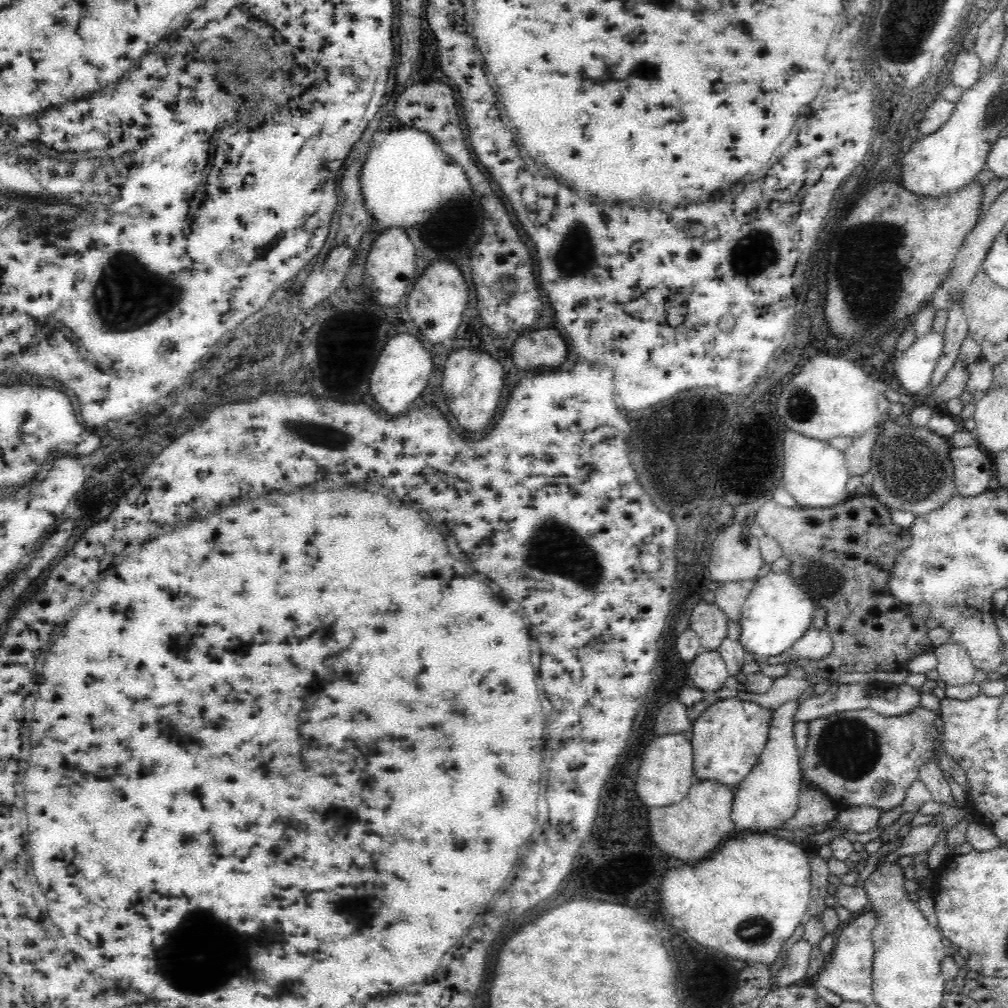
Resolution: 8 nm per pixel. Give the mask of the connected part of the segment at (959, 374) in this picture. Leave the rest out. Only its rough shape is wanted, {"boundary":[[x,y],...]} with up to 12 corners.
{"boundary":[[956,360],[925,404],[937,406],[959,397],[970,378],[968,365]]}

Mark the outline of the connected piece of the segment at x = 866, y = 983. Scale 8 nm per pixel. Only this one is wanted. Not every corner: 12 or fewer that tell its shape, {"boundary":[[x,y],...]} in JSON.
{"boundary":[[876,913],[852,916],[817,983],[873,1001]]}

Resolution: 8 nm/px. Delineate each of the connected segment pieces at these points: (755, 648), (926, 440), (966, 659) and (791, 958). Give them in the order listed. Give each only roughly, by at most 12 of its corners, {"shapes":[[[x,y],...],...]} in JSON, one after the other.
{"shapes":[[[788,570],[754,580],[739,642],[778,656],[819,608]],[[888,423],[871,496],[916,517],[957,494],[951,446]],[[962,643],[935,647],[939,678],[972,682],[976,667]],[[802,938],[780,968],[776,988],[789,988],[805,978],[812,945]]]}

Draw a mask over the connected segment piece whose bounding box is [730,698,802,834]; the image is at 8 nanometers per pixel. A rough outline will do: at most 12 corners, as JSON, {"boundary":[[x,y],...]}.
{"boundary":[[798,699],[734,786],[736,834],[779,831],[798,808]]}

